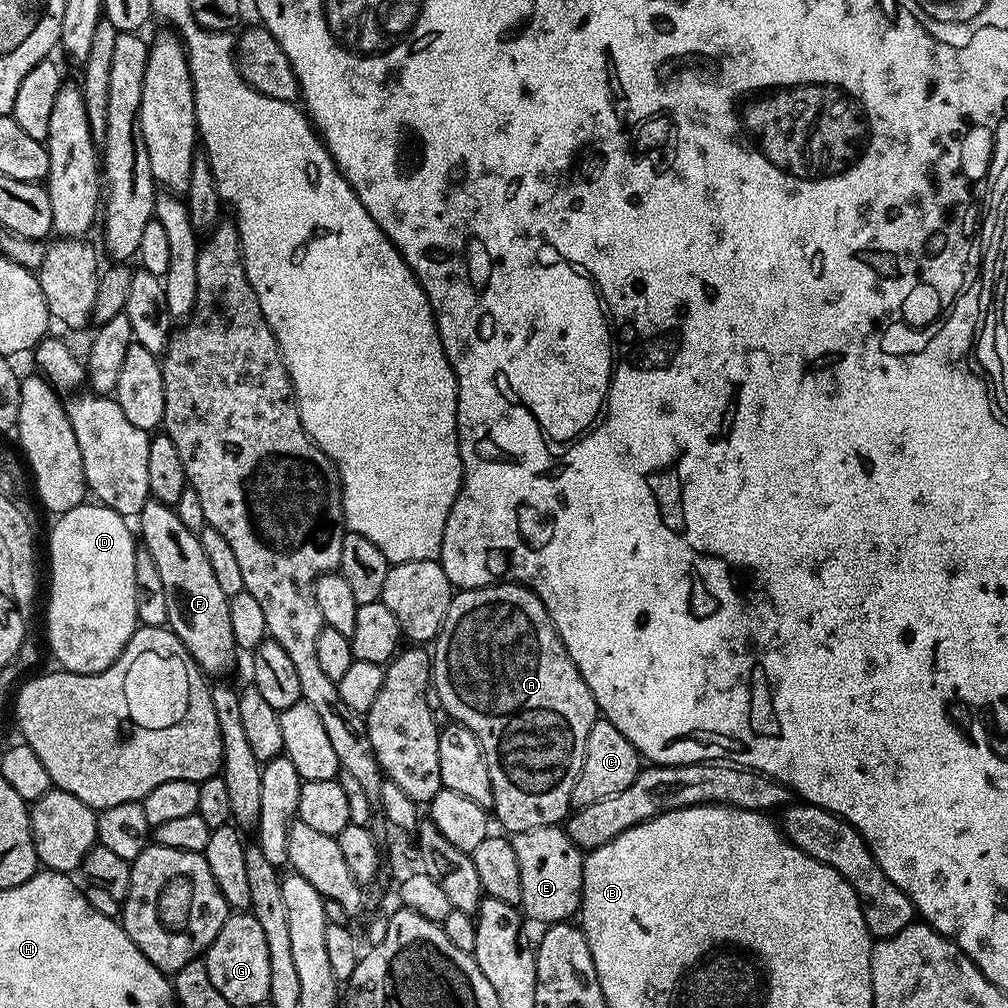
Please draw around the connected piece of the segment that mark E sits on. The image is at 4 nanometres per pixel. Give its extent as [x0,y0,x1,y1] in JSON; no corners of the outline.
[511,825,586,924]

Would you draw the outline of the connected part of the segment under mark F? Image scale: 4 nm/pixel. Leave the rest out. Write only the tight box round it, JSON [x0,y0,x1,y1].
[138,499,236,674]

